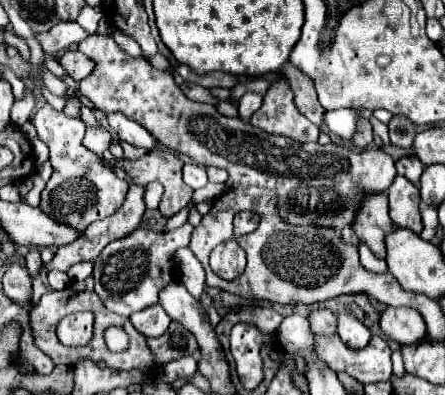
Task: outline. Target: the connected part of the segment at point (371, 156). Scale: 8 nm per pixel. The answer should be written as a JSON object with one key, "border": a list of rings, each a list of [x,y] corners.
{"border":[[[111,35],[87,37],[79,43],[79,51],[95,61],[93,73],[79,83],[79,91],[89,101],[93,101],[97,109],[101,109],[107,115],[123,113],[125,117],[143,125],[165,147],[169,147],[177,153],[189,155],[195,163],[199,163],[203,167],[215,165],[215,167],[229,171],[229,181],[227,181],[229,187],[263,185],[263,187],[273,189],[279,197],[279,213],[289,223],[303,223],[301,215],[305,215],[307,223],[327,225],[327,227],[335,227],[335,229],[341,225],[351,225],[357,205],[361,203],[361,191],[367,191],[367,189],[385,191],[397,175],[391,155],[385,153],[383,149],[367,149],[367,151],[355,153],[355,151],[349,151],[335,143],[329,143],[329,145],[297,143],[297,141],[281,137],[281,135],[269,135],[269,133],[253,127],[249,121],[243,121],[237,117],[225,117],[213,105],[195,103],[183,95],[183,91],[175,85],[171,73],[157,71],[143,57],[129,57],[125,51],[121,51],[117,47],[117,43],[113,41]]]}

